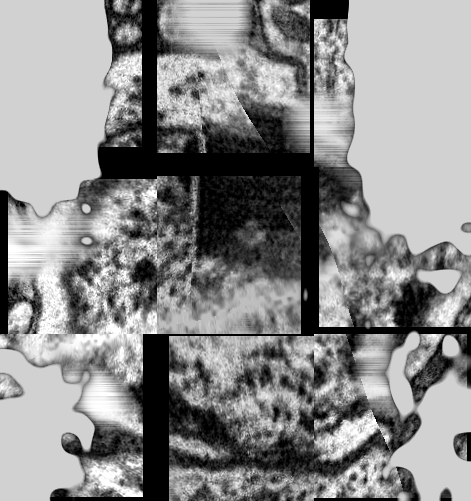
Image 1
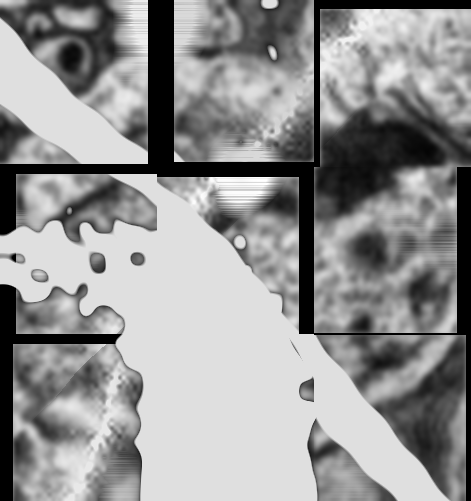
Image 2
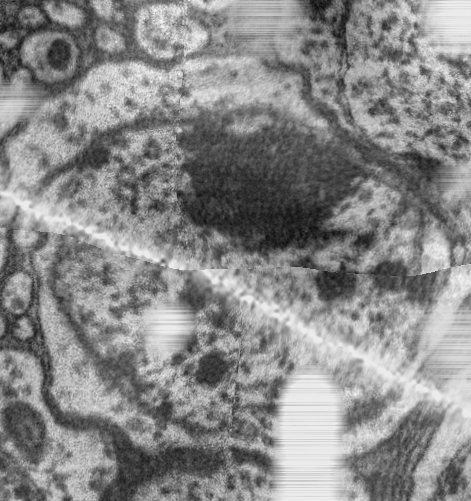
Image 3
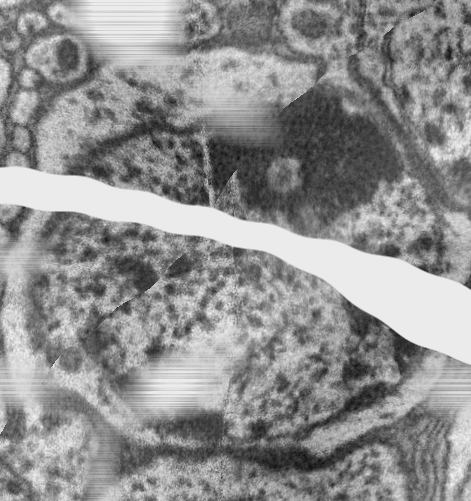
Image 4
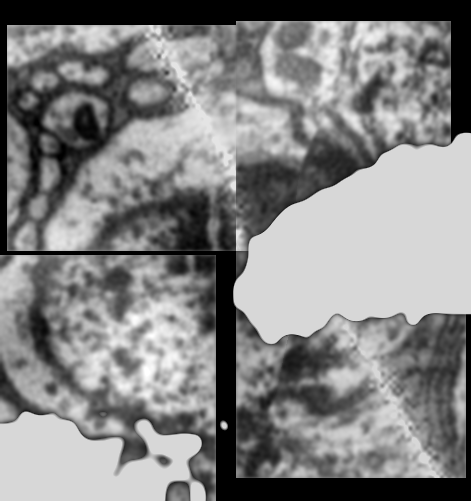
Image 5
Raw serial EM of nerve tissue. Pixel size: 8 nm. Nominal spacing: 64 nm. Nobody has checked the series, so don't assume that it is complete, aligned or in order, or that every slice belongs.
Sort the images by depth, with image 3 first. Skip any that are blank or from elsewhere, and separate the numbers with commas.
3, 2, 4, 1, 5

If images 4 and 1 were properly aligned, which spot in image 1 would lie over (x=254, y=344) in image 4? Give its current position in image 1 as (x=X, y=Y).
(x=260, y=349)

